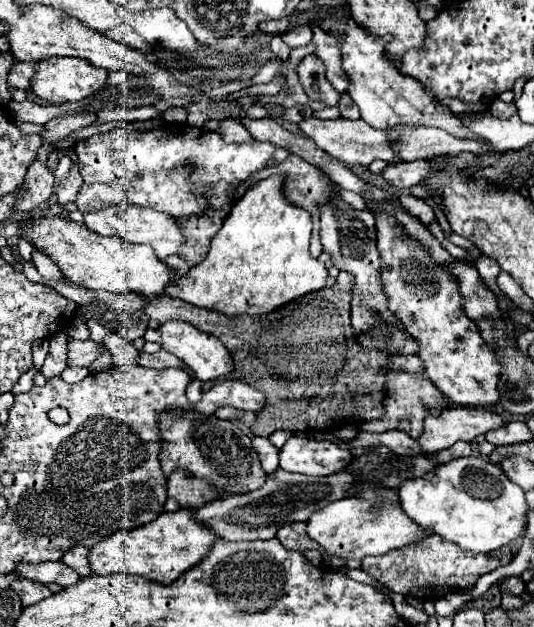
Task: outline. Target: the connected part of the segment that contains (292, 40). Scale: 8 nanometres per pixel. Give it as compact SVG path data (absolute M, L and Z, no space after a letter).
M299 24L297 28L291 28L289 32L283 32L281 36L283 36L285 44L289 44L291 48L297 48L297 46L309 44L311 38L313 38L313 32L311 32L309 24Z

